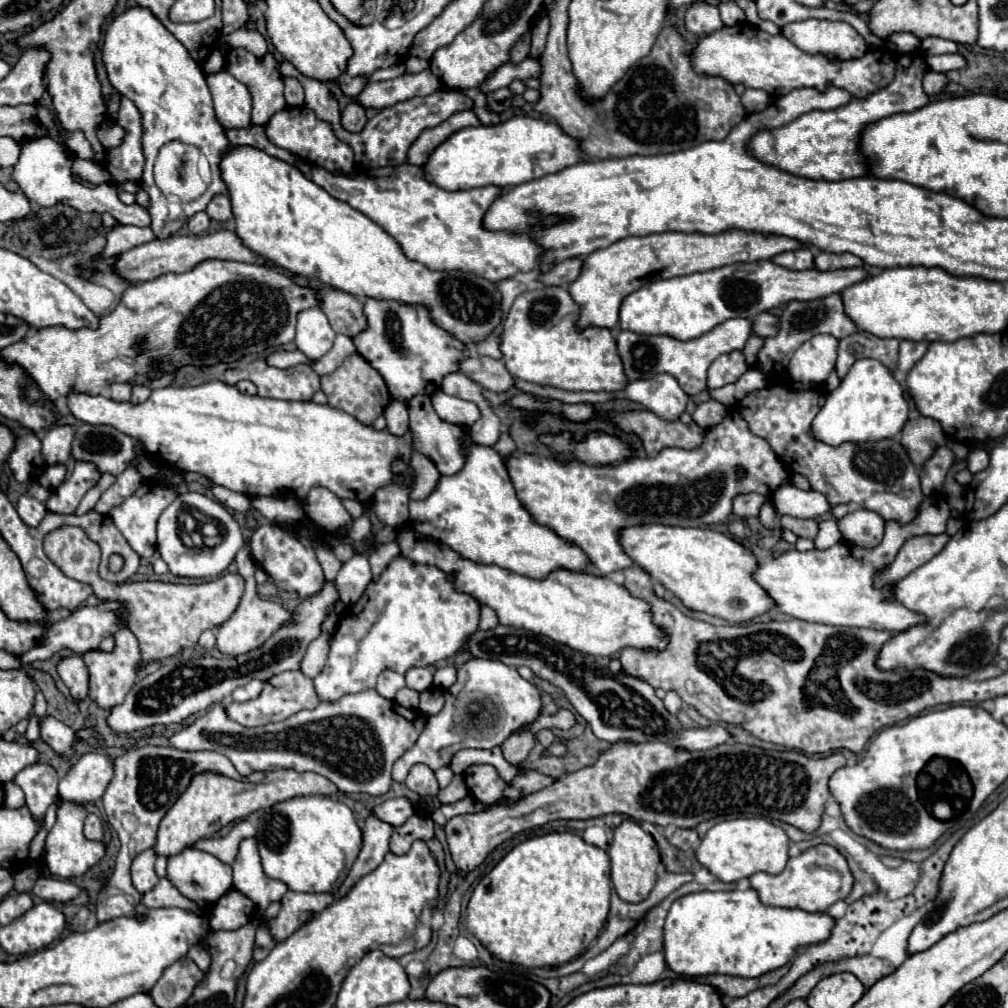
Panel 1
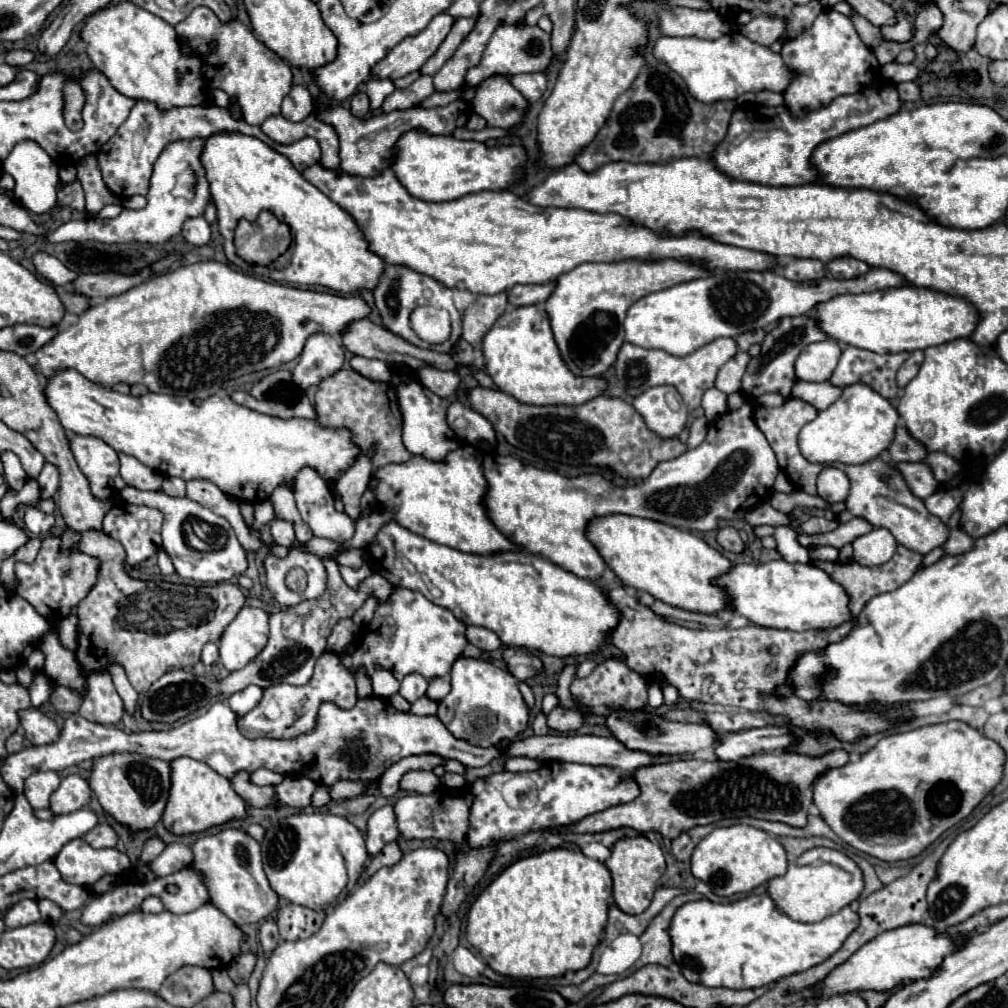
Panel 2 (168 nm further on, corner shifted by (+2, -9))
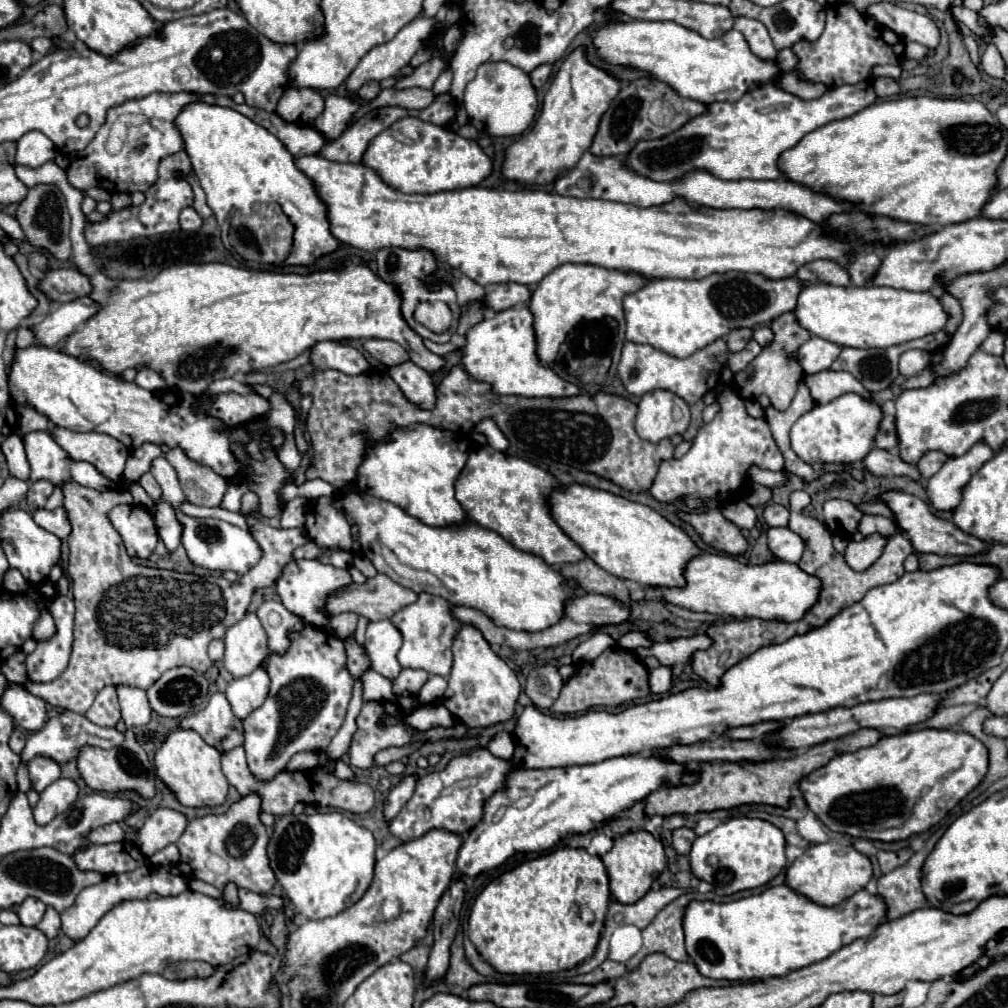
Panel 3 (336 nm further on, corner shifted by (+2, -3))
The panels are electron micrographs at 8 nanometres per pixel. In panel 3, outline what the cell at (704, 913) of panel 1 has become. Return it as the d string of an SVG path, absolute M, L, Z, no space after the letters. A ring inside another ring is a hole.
M783 884L783 886L767 888L761 894L753 894L753 896L725 902L725 904L695 900L685 910L683 928L685 928L687 954L697 964L703 976L723 978L731 982L747 982L747 980L785 976L791 970L825 960L827 956L851 944L853 940L867 938L885 920L887 920L887 906L883 904L883 898L877 894L869 894L867 890L859 890L857 894L853 894L851 898L843 900L837 906L819 906L813 900L805 898L803 894L797 894L795 890L791 890L787 884Z

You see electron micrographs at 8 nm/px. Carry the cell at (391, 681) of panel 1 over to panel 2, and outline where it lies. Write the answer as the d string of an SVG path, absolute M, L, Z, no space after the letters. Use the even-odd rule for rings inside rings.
M377 668L371 676L371 686L373 686L373 694L379 698L389 698L393 694L399 692L399 682L393 678L391 672Z

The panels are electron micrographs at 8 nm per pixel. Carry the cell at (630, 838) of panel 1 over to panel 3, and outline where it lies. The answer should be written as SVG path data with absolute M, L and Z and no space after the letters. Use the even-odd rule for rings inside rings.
M647 830L627 832L627 834L615 838L613 848L605 856L601 856L601 860L607 868L611 894L621 904L635 904L639 898L643 898L645 892L651 888L653 880L663 872L663 868L667 864L661 840L655 840Z

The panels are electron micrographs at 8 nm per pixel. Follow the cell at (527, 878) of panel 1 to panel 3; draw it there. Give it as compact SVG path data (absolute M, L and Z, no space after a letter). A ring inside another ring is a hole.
M557 848L505 872L475 898L469 916L469 940L479 954L503 974L549 974L569 970L593 954L603 930L609 898L609 878L599 856L591 856L583 848Z

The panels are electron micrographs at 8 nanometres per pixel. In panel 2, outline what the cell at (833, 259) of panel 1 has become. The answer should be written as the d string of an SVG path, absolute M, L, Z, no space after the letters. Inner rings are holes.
M845 256L845 258L837 258L837 260L827 262L827 272L833 278L857 278L857 276L869 272L869 266L861 260Z

